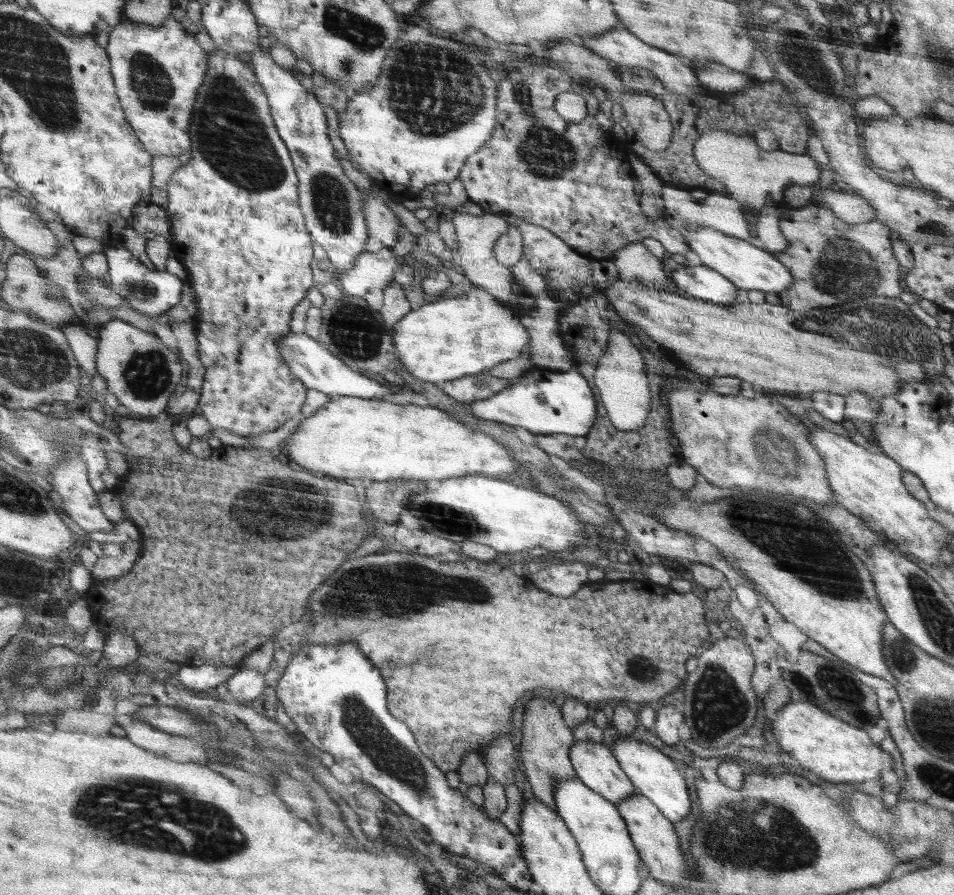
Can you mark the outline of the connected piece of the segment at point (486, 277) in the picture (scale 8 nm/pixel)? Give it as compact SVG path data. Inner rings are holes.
M454 213L450 216L453 220L456 231L456 239L458 239L458 250L450 250L443 241L443 238L437 232L426 230L421 235L416 236L416 245L420 248L428 250L431 255L438 257L445 263L454 261L456 265L462 266L464 276L471 283L484 287L486 291L492 293L500 301L507 301L516 306L514 301L514 288L518 288L519 284L515 281L513 274L508 265L501 264L496 260L494 255L494 245L496 240L508 232L508 223L500 214L484 213L482 216L470 216L470 214Z

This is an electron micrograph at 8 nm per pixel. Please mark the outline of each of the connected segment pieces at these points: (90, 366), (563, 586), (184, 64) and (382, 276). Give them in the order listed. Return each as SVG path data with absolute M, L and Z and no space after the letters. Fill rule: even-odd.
M64 322L62 329L71 340L72 348L75 350L76 358L80 367L92 375L98 374L97 354L99 353L99 338L90 336L86 327Z
M570 560L560 564L550 564L544 569L530 573L528 578L543 592L563 598L572 597L588 580L589 564L580 560Z
M176 14L168 18L166 24L160 27L132 21L119 24L111 33L111 44L107 49L110 52L116 86L119 88L123 108L127 110L128 120L154 156L180 156L183 152L192 150L191 130L195 103L210 70L211 53L200 46L194 34L186 32L178 16Z
M384 245L376 254L370 252L356 260L354 268L346 272L336 270L335 281L352 298L364 296L370 288L384 289L394 281L394 274L400 268L397 256L393 247Z

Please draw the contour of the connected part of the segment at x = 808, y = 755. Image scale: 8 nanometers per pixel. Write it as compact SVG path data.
M798 700L784 704L778 712L778 716L772 720L772 732L784 752L790 754L790 759L796 765L810 769L824 780L840 782L840 784L866 784L868 780L878 780L882 776L882 770L894 770L892 756L884 752L880 746L871 740L865 729L856 728L856 725L848 724L831 713L824 712L810 702Z

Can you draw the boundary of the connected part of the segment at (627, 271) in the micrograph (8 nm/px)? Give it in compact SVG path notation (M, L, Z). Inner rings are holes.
M640 241L632 242L630 245L622 247L622 249L614 253L611 260L618 269L618 280L648 286L648 288L656 288L656 290L662 290L662 286L664 286L664 290L670 290L672 288L670 272L663 267L662 260L654 257Z

